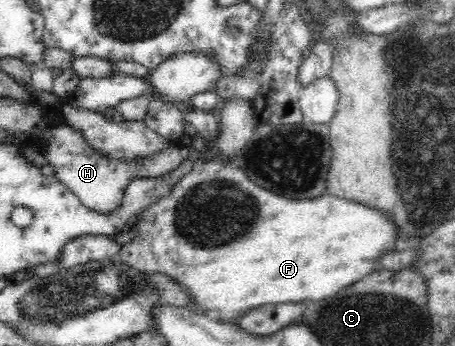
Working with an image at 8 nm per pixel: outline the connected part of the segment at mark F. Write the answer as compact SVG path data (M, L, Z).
M220 158L214 162L193 162L193 168L186 177L179 179L179 182L173 187L173 190L161 200L154 202L149 208L142 210L139 214L133 217L133 224L136 224L136 238L131 242L121 247L120 259L124 264L130 266L131 269L152 275L152 273L160 273L169 279L172 279L188 294L190 302L202 309L202 313L207 311L216 311L219 316L218 321L234 324L245 314L251 312L260 306L296 302L296 301L318 301L324 297L332 297L334 293L338 293L340 289L362 280L362 277L367 277L370 273L380 269L376 257L380 255L380 251L384 249L386 243L392 243L396 239L396 226L394 222L380 211L370 209L358 202L338 198L327 194L322 198L291 200L290 198L279 196L250 181L250 178L244 174L244 170L232 164L232 162L224 162Z

